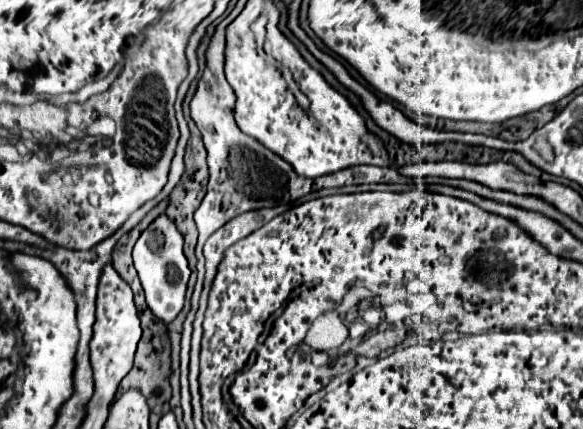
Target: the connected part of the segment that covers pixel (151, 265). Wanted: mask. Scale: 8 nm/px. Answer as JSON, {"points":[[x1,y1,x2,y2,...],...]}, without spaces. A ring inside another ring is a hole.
{"points":[[160,214,136,240,134,244,134,268,138,270,144,294,146,294,146,304,158,316,162,322,172,322,176,314,184,306,184,294,186,294,186,284,190,278,190,268,188,260,182,252,182,234,178,228,172,224,172,220,166,214]]}

